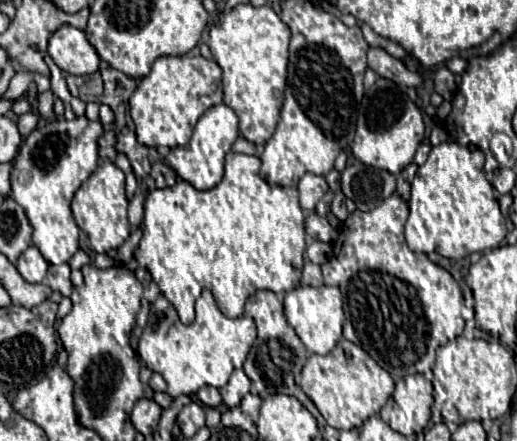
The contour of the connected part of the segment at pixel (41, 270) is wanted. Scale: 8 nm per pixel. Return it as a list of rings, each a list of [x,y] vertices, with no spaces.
[[[30,246],[16,262],[18,272],[22,274],[22,278],[26,282],[42,282],[48,270],[48,262],[42,258],[42,254],[38,252],[38,248]]]

